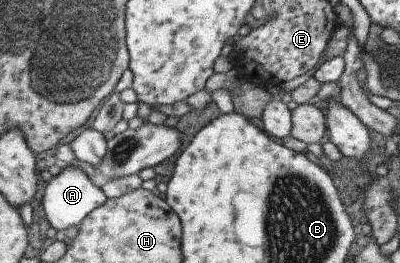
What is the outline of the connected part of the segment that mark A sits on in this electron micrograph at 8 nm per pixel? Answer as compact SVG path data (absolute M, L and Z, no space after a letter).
M61 165L56 175L52 175L44 185L41 205L44 218L54 230L63 230L76 226L89 212L98 208L105 200L105 194L101 188L96 187L79 167L74 165Z

